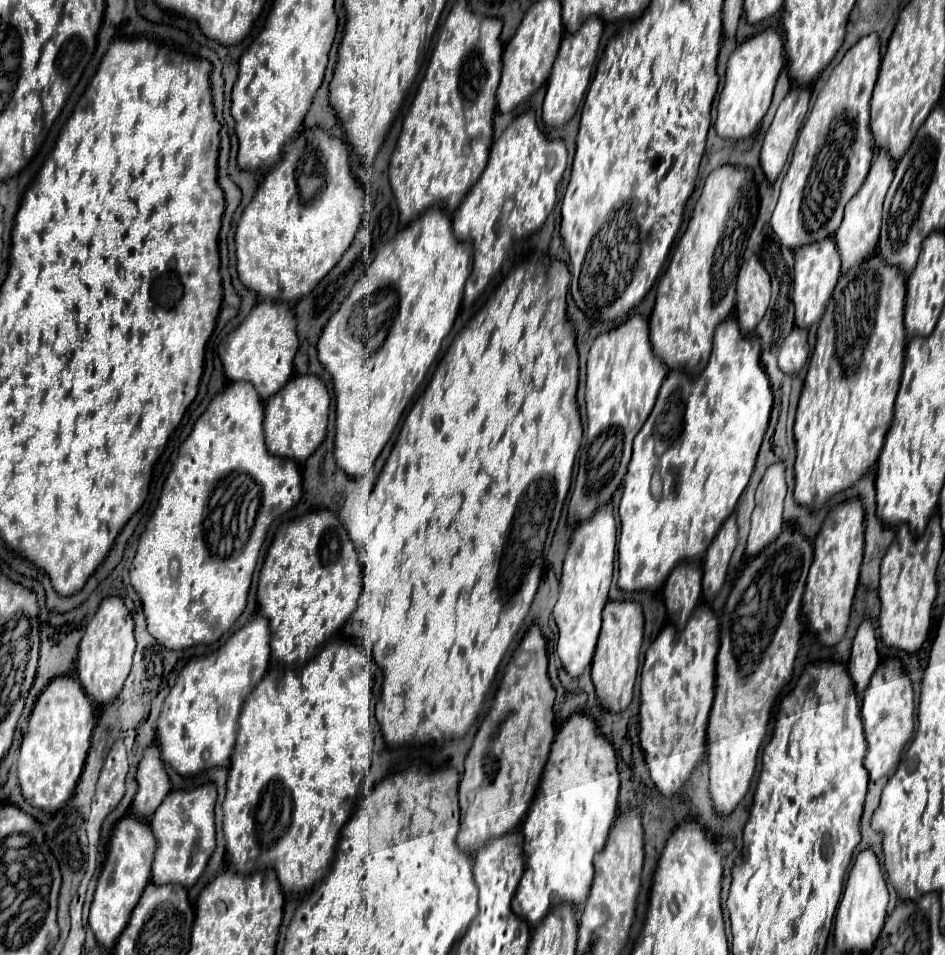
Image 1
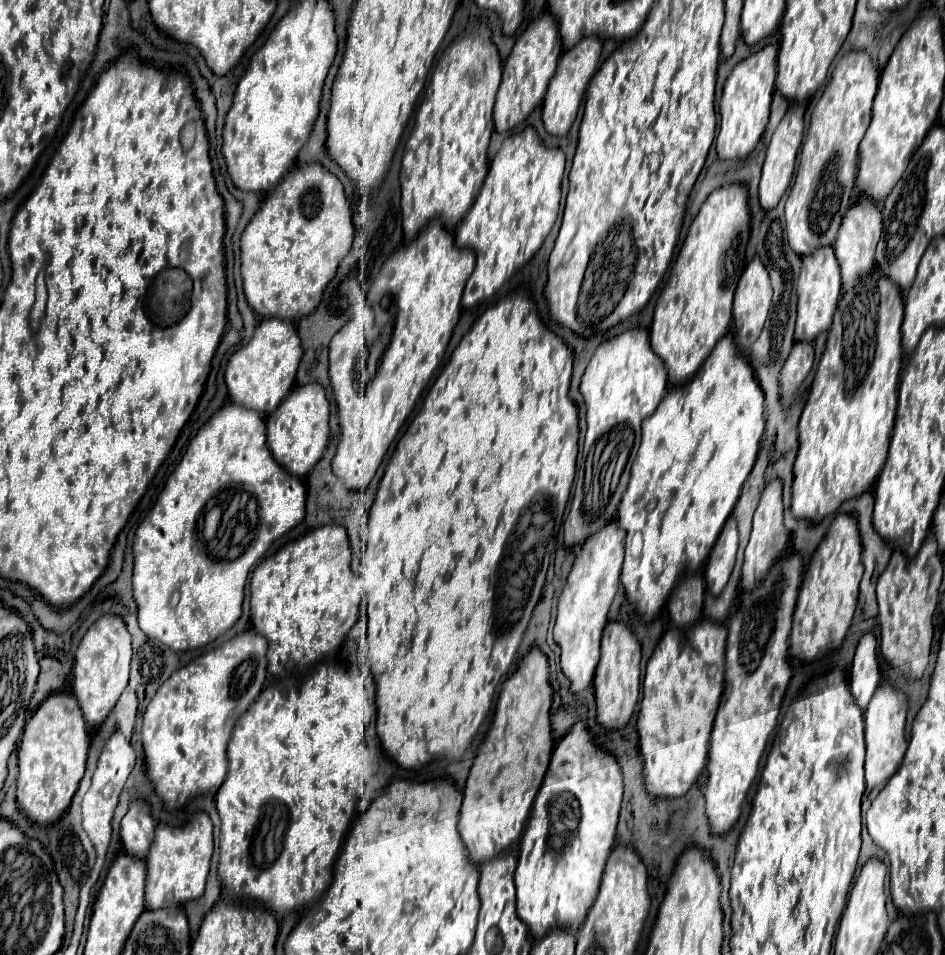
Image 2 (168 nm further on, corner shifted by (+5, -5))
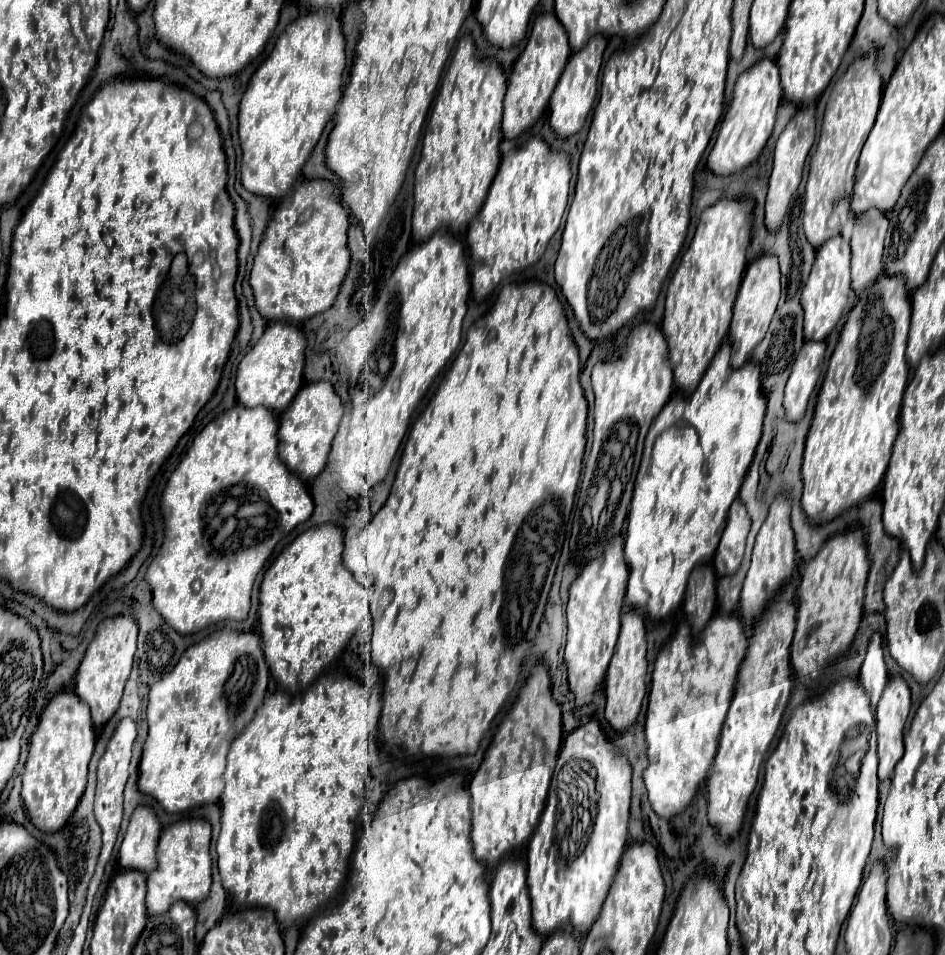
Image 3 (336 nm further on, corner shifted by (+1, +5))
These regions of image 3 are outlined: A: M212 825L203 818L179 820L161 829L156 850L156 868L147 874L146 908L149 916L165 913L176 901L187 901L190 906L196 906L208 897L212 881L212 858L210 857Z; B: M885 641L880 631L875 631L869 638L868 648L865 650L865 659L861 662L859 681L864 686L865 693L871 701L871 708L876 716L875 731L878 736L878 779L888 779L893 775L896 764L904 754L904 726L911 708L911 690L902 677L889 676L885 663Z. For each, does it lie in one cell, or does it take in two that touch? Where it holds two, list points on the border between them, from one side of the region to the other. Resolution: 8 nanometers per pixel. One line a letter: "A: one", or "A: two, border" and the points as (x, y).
A: one
B: two, border (890, 677), (884, 685), (874, 711)

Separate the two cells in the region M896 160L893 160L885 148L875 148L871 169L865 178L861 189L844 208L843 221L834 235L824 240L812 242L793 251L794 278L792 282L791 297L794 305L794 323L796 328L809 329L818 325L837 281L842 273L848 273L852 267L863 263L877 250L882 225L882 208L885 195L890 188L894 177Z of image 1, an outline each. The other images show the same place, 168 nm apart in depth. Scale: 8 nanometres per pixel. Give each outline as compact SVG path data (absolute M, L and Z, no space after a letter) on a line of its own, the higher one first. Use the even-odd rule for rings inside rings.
M875 148L871 169L865 178L861 189L844 208L843 221L833 237L842 262L842 273L848 273L852 267L863 263L877 250L882 225L882 208L885 195L894 177L896 160L893 160L885 148Z
M832 235L795 249L793 255L794 278L791 297L794 305L794 323L796 328L809 329L813 325L818 325L821 317L824 317L833 290L836 289L837 281L840 281L842 274L841 257Z

